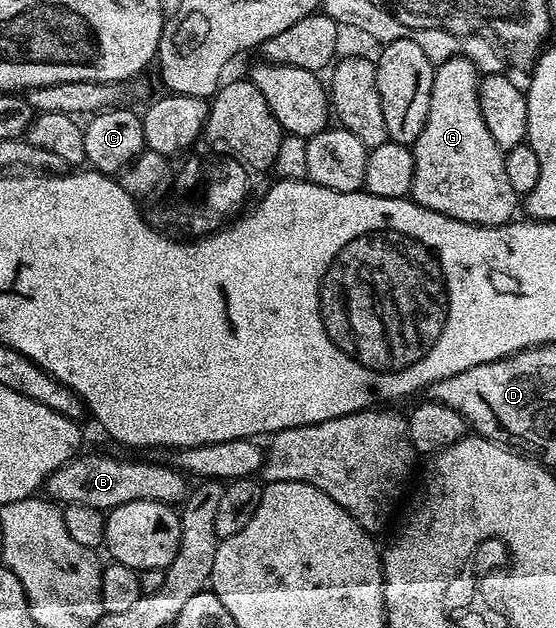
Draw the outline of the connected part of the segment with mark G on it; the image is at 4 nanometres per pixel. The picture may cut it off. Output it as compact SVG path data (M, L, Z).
M451 58L435 66L433 88L429 96L429 116L421 136L413 143L415 167L410 197L417 204L433 212L441 212L453 220L469 222L472 226L503 226L516 217L515 205L520 205L520 195L513 192L509 175L505 173L505 151L493 140L493 132L485 128L481 116L479 84L481 75L475 65L464 58Z

